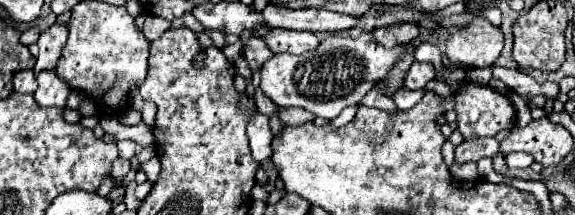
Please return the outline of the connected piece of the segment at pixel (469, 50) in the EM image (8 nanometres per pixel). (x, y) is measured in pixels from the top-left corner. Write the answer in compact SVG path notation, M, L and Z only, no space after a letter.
M483 16L473 20L449 36L447 56L461 66L489 68L503 50L503 32Z

